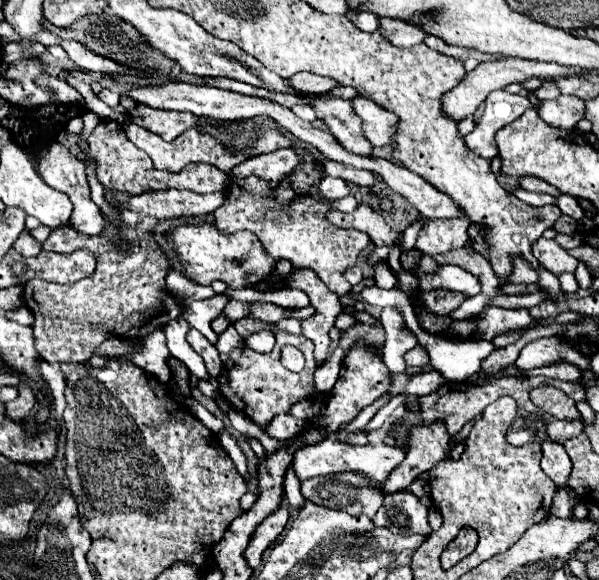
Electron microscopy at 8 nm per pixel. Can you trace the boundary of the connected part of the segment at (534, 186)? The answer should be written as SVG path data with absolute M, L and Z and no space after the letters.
M524 176L519 180L519 183L524 190L530 190L530 192L546 192L546 194L552 194L552 196L558 196L560 194L552 184L544 182L540 178L526 178Z

